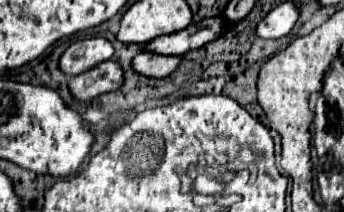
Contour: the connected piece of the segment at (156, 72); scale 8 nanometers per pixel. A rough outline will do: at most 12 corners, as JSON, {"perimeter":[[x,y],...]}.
{"perimeter":[[137,54],[133,70],[147,78],[165,78],[179,56]]}

